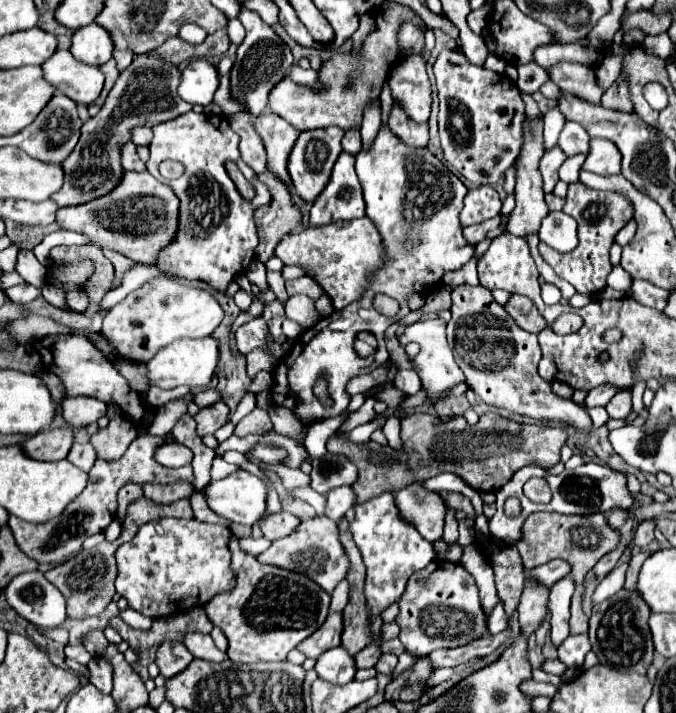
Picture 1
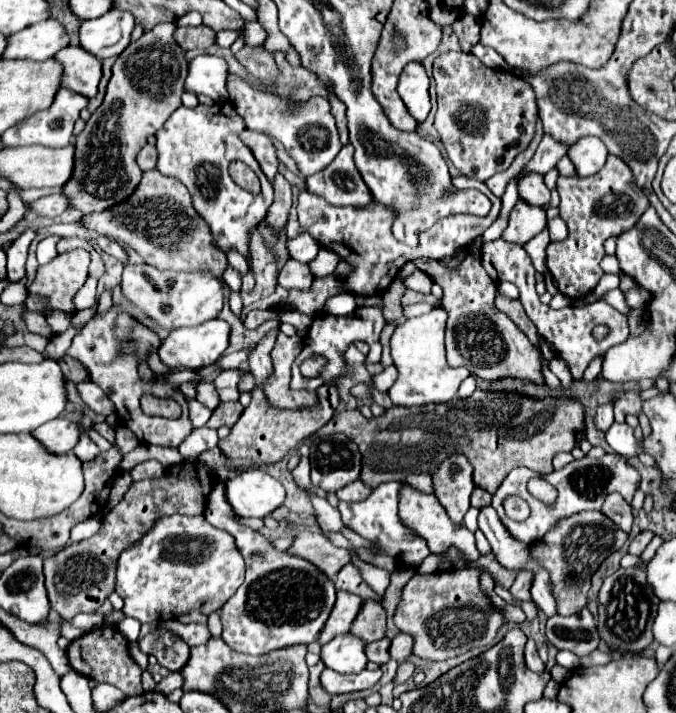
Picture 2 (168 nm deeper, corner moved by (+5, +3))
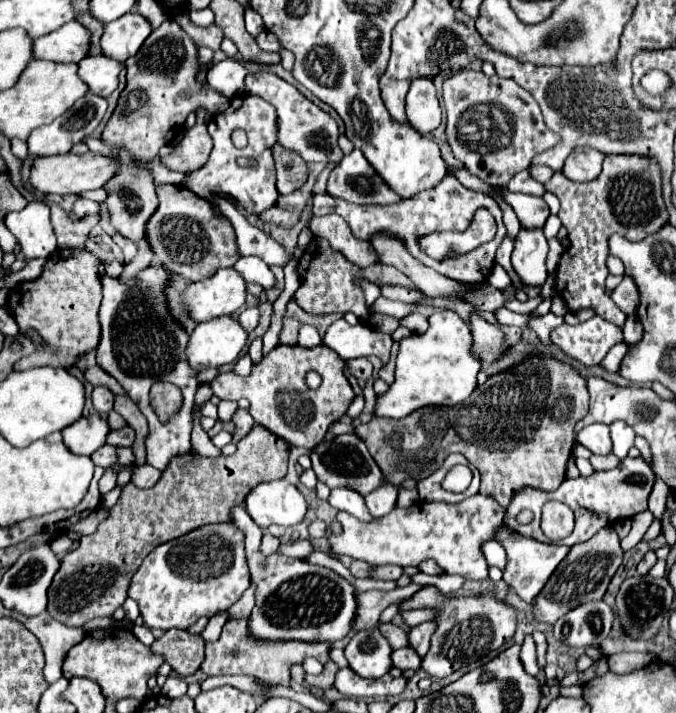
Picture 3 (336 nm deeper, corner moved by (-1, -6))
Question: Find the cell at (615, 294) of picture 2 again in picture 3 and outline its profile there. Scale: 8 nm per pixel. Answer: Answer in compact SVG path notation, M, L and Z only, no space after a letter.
M636 315L628 317L622 329L624 329L624 339L626 339L626 343L638 343L638 341L642 339L642 325L638 323L638 317L636 317Z

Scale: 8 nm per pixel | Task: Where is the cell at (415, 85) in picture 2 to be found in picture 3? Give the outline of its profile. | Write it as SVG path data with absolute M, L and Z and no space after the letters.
M418 77L412 81L406 95L408 123L422 135L428 135L440 125L440 105L432 79Z

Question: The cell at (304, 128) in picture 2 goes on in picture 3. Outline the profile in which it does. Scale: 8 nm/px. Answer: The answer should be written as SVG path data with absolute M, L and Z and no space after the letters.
M250 73L246 75L246 93L258 95L270 105L276 107L278 113L278 143L294 153L298 153L304 161L320 161L320 163L340 163L344 157L338 147L338 125L336 121L324 113L318 105L308 101L294 85L286 83L274 73Z

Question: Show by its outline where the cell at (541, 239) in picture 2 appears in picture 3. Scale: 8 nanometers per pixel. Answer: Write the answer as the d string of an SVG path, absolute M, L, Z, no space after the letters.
M550 215L548 217L548 221L546 221L543 231L548 239L554 239L558 235L558 231L560 231L560 228L562 227L561 220L558 219L558 215Z

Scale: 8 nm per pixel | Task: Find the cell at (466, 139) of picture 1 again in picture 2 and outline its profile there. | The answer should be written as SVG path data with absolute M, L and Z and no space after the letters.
M464 52L440 54L434 60L434 80L438 94L434 126L460 174L484 182L508 170L536 134L538 106L530 84L514 74L488 68Z

